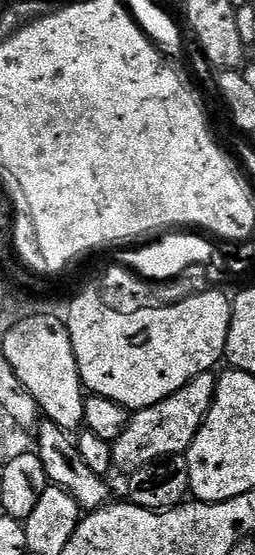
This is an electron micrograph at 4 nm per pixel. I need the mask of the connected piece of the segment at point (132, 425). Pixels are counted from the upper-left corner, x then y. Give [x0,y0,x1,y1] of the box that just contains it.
[112,372,217,474]

